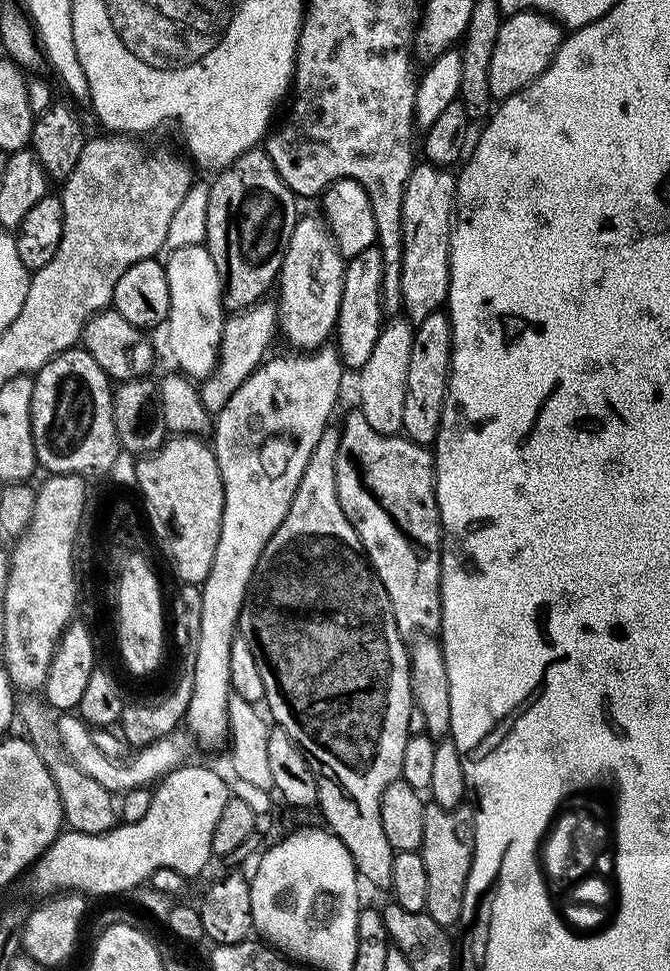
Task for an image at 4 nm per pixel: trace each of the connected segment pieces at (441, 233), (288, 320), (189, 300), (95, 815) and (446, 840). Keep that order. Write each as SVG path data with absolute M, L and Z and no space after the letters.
M420 162L413 167L402 198L402 238L404 249L400 259L400 296L404 299L403 315L413 325L420 324L426 314L445 307L450 286L450 242L456 202L456 176L437 164Z
M301 215L290 234L286 254L280 263L280 300L278 299L278 332L292 343L296 350L315 350L329 343L336 331L338 306L342 306L342 282L346 267L345 257L341 256L332 233L319 215Z
M204 244L182 246L178 250L168 252L163 261L166 270L166 283L170 286L170 314L166 321L168 328L168 348L176 359L175 367L193 381L200 382L212 375L216 369L216 359L220 357L220 343L224 333L226 309L222 302L222 282L218 278L218 266L214 266L214 258L210 258Z
M25 695L18 704L18 720L24 723L26 739L38 750L38 758L46 762L46 770L54 778L54 786L58 786L58 796L62 798L62 814L64 823L71 831L82 834L102 834L116 827L118 823L118 804L113 793L106 790L90 774L78 770L74 762L64 753L64 746L60 743L60 735L56 730L57 713L49 708L39 695Z
M428 802L424 806L422 818L422 846L419 853L422 862L426 862L426 906L424 911L438 922L438 926L451 929L459 925L462 914L462 898L466 882L470 878L476 833L474 820L464 810L443 808Z

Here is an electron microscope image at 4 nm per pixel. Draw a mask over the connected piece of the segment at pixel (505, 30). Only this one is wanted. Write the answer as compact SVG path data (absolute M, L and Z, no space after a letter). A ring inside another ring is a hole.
M525 10L505 15L500 22L498 42L494 42L494 54L490 57L490 94L493 101L510 98L515 92L533 84L548 69L564 38L561 25L543 12Z

